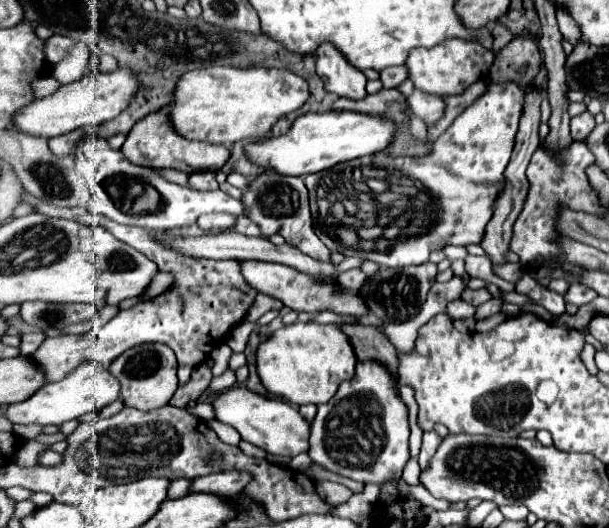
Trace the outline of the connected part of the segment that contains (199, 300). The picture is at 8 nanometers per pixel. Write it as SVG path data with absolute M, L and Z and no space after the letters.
M30 193L24 195L24 201L32 203L38 209L38 213L46 213L50 217L66 217L86 225L102 225L116 239L132 245L134 249L144 253L148 259L152 259L158 265L158 271L174 275L172 285L164 293L160 293L150 301L142 301L140 305L134 305L126 311L120 311L100 331L90 331L86 335L60 335L60 337L46 339L38 347L38 351L32 355L32 359L44 369L46 381L64 379L84 361L100 363L102 367L108 367L124 351L144 343L168 345L176 353L178 365L188 365L194 369L210 357L214 347L226 341L230 331L244 321L248 307L254 303L256 289L248 289L248 285L244 285L244 277L240 277L240 267L236 261L188 257L184 253L178 253L158 243L154 233L148 229L114 223L104 215L96 215L88 211L86 207L74 207L70 209L70 215L62 215L62 209L56 209L48 203L40 203Z

